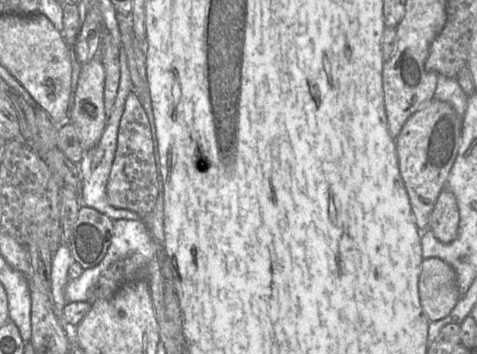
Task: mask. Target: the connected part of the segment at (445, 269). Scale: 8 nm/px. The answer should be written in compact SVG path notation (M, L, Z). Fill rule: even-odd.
M433 257L422 261L418 291L422 308L430 321L447 317L461 297L454 268Z

